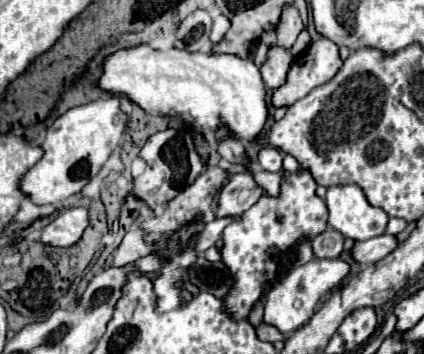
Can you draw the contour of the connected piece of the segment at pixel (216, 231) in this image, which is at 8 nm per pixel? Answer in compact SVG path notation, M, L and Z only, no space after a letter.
M225 216L225 218L217 218L217 220L209 222L203 230L203 238L199 238L199 252L205 252L207 248L221 242L223 240L223 230L231 220L237 220L237 216Z

